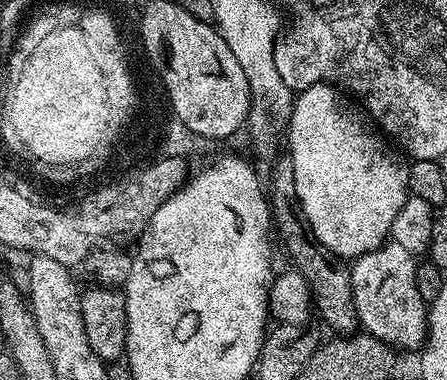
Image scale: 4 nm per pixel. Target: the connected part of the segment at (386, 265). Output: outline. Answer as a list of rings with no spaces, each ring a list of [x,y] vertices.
[[[384,243],[378,249],[354,258],[350,266],[351,293],[355,297],[360,326],[372,337],[399,351],[418,350],[428,340],[429,305],[426,300],[423,302],[423,293],[415,278],[415,263],[417,257],[404,247]]]

